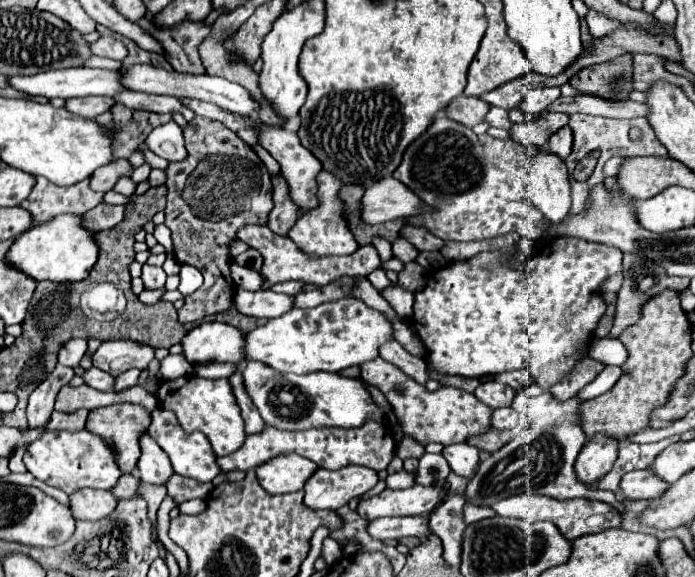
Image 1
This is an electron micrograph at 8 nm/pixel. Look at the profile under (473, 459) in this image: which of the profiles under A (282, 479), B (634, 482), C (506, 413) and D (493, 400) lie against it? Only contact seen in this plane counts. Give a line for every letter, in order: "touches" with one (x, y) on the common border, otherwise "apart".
A: apart
B: apart
C: apart
D: apart

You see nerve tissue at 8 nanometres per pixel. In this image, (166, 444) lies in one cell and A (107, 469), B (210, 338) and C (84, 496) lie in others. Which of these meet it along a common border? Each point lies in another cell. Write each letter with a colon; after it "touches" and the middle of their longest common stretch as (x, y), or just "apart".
A: apart
B: apart
C: apart

